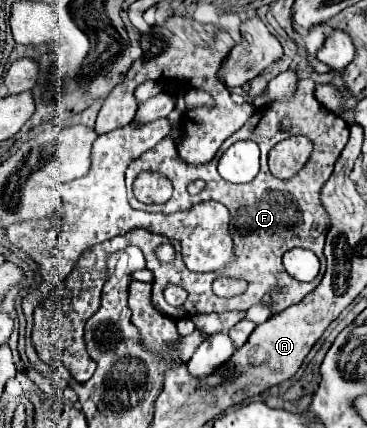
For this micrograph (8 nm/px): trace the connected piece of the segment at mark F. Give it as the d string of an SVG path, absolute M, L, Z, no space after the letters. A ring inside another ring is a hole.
M301 79L297 95L295 95L295 99L291 103L273 103L273 105L267 105L263 109L257 109L255 111L257 115L251 117L237 133L233 133L221 145L217 161L219 161L221 153L229 145L233 145L237 139L251 139L251 141L255 141L261 147L261 171L259 171L259 177L255 177L251 183L245 183L245 185L227 183L217 173L217 161L211 161L211 163L205 163L205 165L187 165L187 163L183 163L179 153L177 153L177 147L171 139L163 139L163 143L159 143L151 151L145 151L139 159L135 159L129 165L129 169L127 169L127 191L129 191L129 203L135 209L175 213L177 209L189 209L189 205L201 203L205 199L213 199L213 201L223 203L229 209L229 213L231 213L231 235L233 235L233 243L235 243L237 261L231 267L227 267L223 271L217 271L217 273L191 273L185 267L185 263L183 263L180 244L165 236L153 233L149 229L133 229L127 235L121 235L123 237L121 247L139 245L139 249L145 253L147 269L155 275L155 281L153 281L153 303L155 303L155 307L159 307L159 311L169 309L167 303L163 301L163 289L167 285L185 287L185 291L189 293L181 313L179 311L163 311L165 315L175 317L175 319L191 317L193 313L223 313L223 311L233 311L233 309L247 311L251 305L259 303L265 293L271 293L271 307L273 307L273 315L276 315L279 311L287 309L289 305L299 303L307 293L311 293L319 285L319 281L323 279L323 273L325 273L323 247L325 247L325 235L329 231L329 215L327 215L319 195L321 195L323 185L327 183L327 179L333 173L335 161L339 159L343 147L347 145L349 125L341 117L331 115L331 111L327 111L323 105L319 105L319 101L313 95L313 89L315 89L315 83L311 79ZM283 119L293 121L289 131L277 131L277 121L283 121ZM291 135L305 135L305 137L309 137L311 143L313 143L313 155L311 155L309 163L305 165L305 169L301 171L301 179L287 179L287 181L283 181L283 179L277 179L277 177L271 175L271 171L267 167L267 155L273 149L273 145L277 145L279 141L283 141L285 137L291 137ZM141 171L159 171L165 177L169 177L171 183L173 183L173 197L171 197L171 201L167 201L163 205L145 205L145 203L137 201L135 195L133 195L131 185L133 185L133 179L137 177L137 173L141 173ZM195 179L203 179L207 183L207 187L199 195L189 195L187 193L187 185L191 181L195 181ZM164 242L170 242L174 245L177 252L175 263L169 263L169 265L159 265L157 263L157 257L155 257L153 249L155 249L155 245ZM293 247L311 249L321 259L321 271L315 277L315 281L301 283L301 281L293 279L285 271L285 267L281 263L281 257L283 257L283 253L287 249L293 249ZM219 275L245 279L249 283L247 291L243 295L233 297L233 299L219 299L211 291L211 283Z

